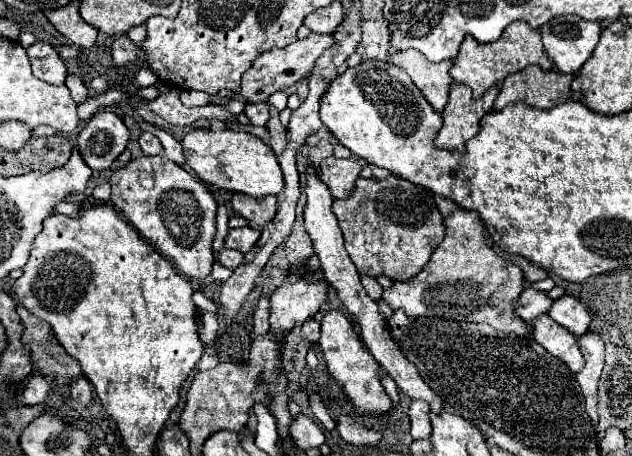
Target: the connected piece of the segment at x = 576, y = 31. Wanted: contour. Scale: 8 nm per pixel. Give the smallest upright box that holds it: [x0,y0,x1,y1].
[541,16,601,74]

